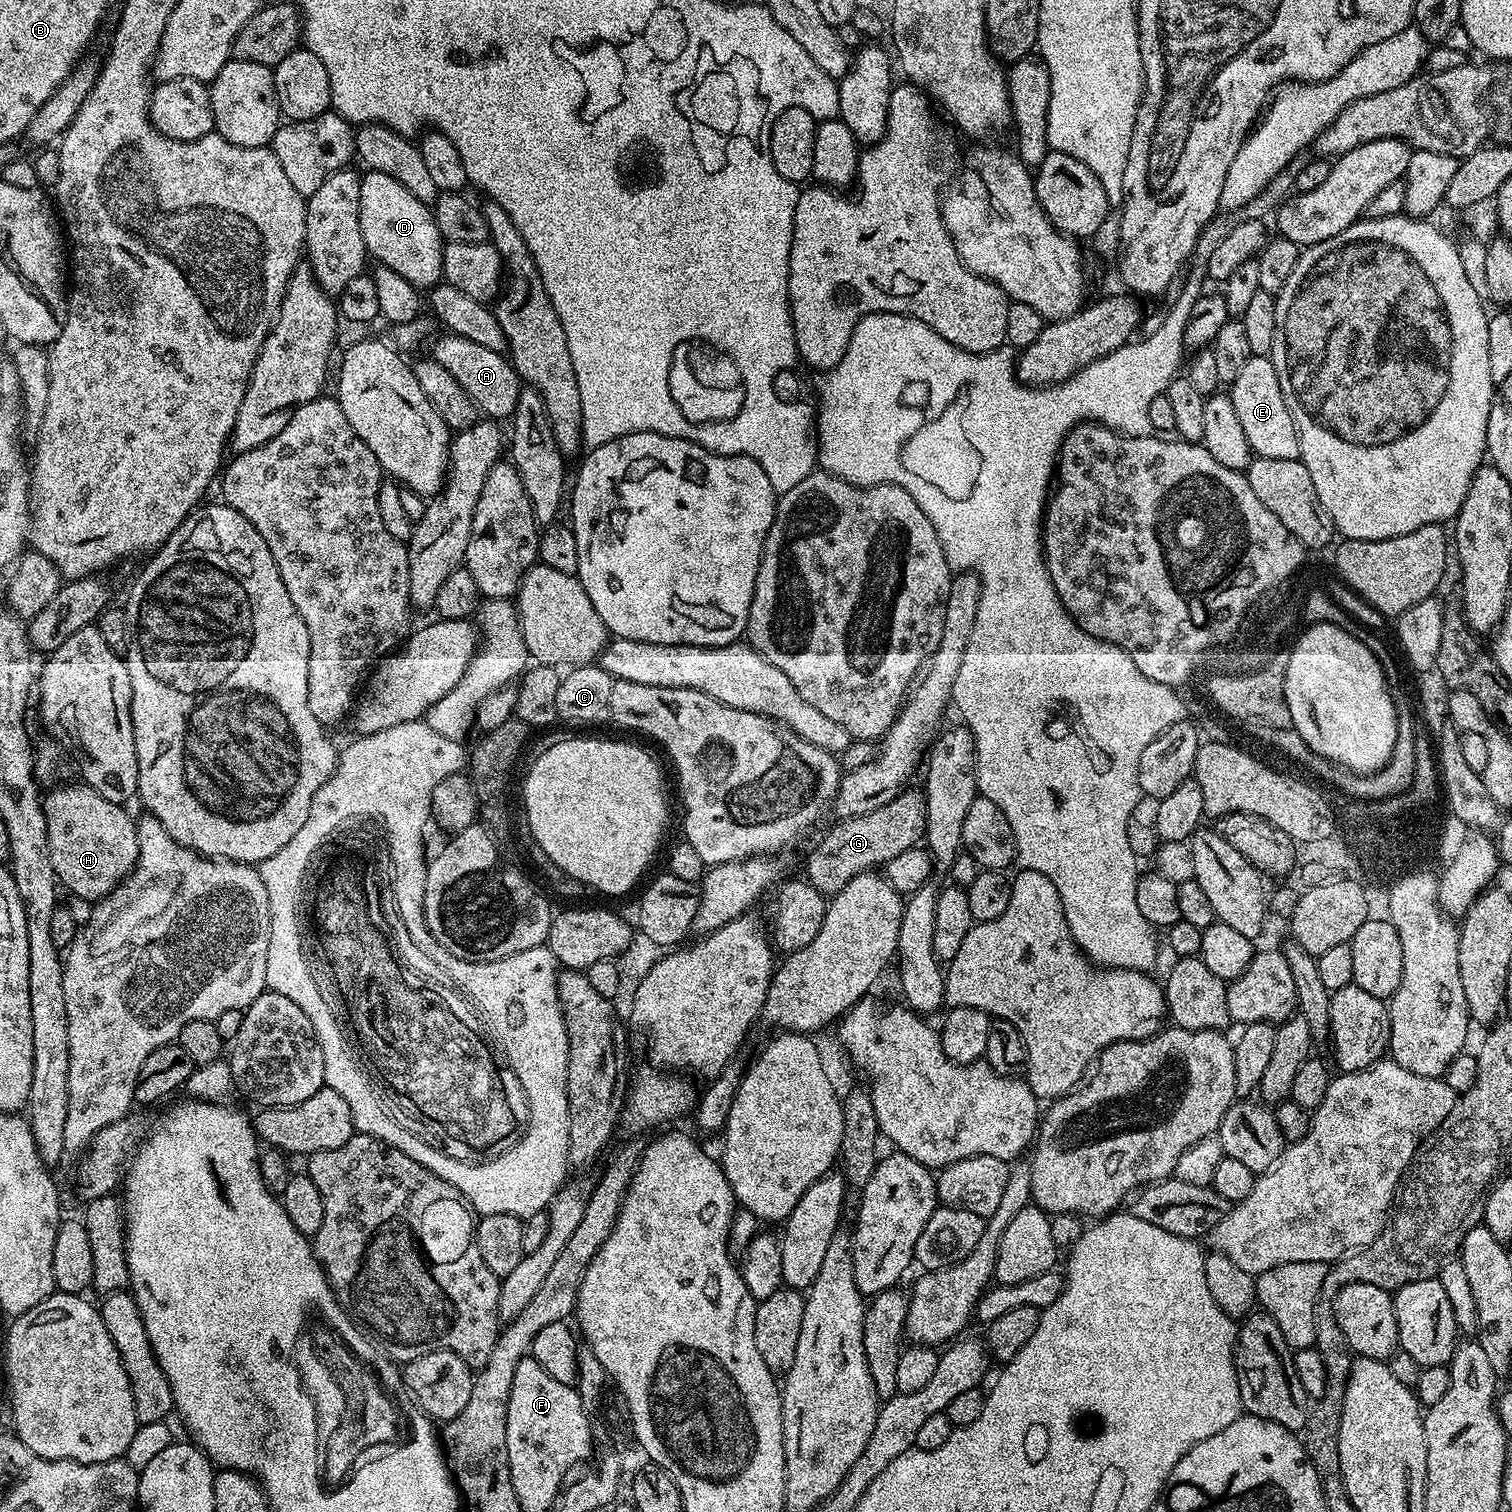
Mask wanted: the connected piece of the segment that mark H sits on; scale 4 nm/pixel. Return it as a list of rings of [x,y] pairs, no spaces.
[[[83,782],[63,784],[53,787],[49,791],[53,792],[43,797],[44,817],[50,842],[50,862],[54,862],[54,874],[57,881],[65,889],[68,887],[72,896],[99,902],[109,896],[123,880],[127,880],[132,867],[136,865],[138,858],[137,821],[134,816],[132,820],[124,804],[115,804],[110,802],[110,798],[102,798],[98,790],[88,787],[87,784]]]

